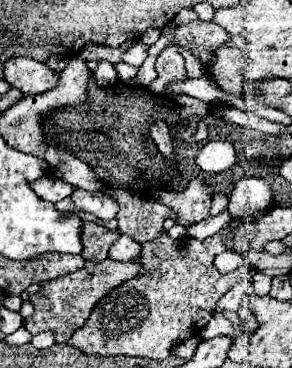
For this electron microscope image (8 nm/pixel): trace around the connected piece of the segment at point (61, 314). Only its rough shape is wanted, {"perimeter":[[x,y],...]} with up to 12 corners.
{"perimeter":[[138,261],[86,263],[30,295],[24,327],[66,343],[92,307],[140,273]]}

